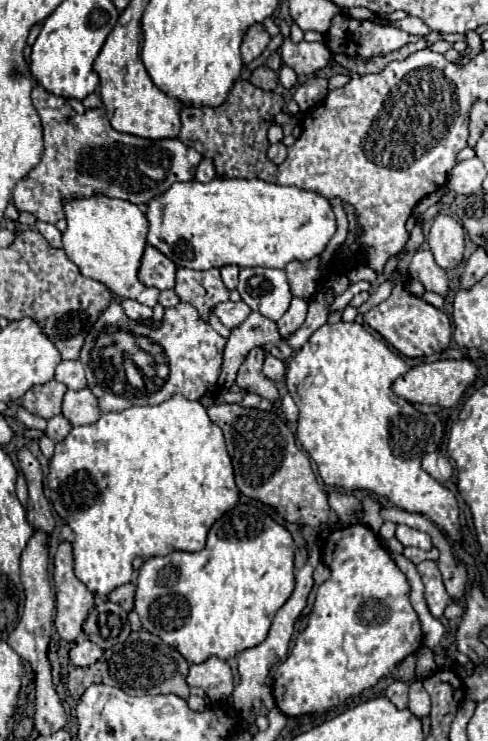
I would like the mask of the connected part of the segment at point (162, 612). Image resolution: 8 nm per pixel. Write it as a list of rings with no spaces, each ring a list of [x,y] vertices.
[[[238,502],[208,532],[206,548],[200,552],[170,552],[144,562],[136,582],[136,606],[144,630],[162,638],[168,646],[180,650],[194,664],[210,656],[228,660],[268,636],[274,614],[290,598],[294,590],[294,538],[272,520],[260,506]]]

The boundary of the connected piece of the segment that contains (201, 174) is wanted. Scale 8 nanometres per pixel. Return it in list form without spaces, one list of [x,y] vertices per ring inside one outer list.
[[[204,158],[196,170],[196,180],[198,182],[210,182],[216,178],[216,170],[214,170],[214,164],[210,158]]]

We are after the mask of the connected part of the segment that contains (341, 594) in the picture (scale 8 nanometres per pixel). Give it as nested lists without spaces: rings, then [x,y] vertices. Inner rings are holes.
[[[352,524],[340,530],[334,530],[324,546],[322,562],[330,568],[330,578],[322,582],[316,590],[316,600],[312,606],[312,614],[308,616],[308,626],[298,634],[294,650],[290,656],[276,668],[274,674],[274,700],[276,706],[286,716],[304,716],[326,712],[332,706],[338,706],[350,696],[372,688],[382,676],[386,676],[400,660],[414,654],[422,646],[422,628],[418,614],[410,604],[410,584],[400,568],[390,558],[382,540],[364,524]],[[344,634],[352,634],[360,652],[368,652],[368,664],[364,668],[348,670],[346,654],[342,650]]]

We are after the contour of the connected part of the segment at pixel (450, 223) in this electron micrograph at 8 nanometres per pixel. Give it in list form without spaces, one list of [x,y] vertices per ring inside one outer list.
[[[438,214],[428,234],[430,250],[436,258],[436,264],[444,270],[454,270],[464,260],[464,228],[462,224],[448,216]]]

